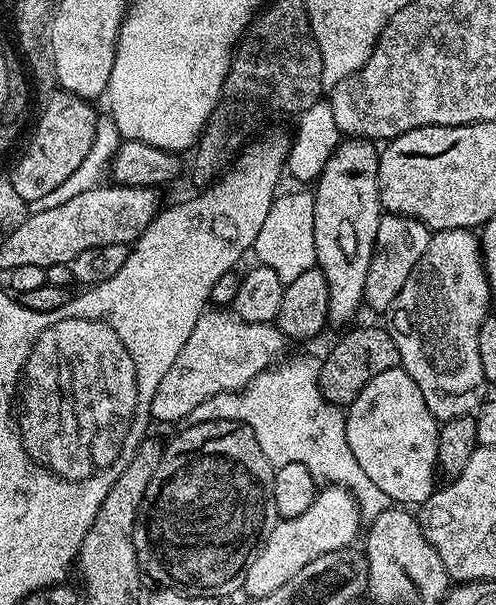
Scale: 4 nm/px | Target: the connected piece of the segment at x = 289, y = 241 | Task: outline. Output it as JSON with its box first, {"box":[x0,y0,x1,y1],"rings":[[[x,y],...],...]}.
{"box":[251,191,317,284],"rings":[[[289,191],[278,194],[267,212],[267,218],[259,228],[259,237],[255,237],[251,248],[257,254],[256,262],[267,269],[275,269],[279,281],[285,284],[295,281],[307,269],[317,266],[315,257],[315,201],[313,191]]]}

